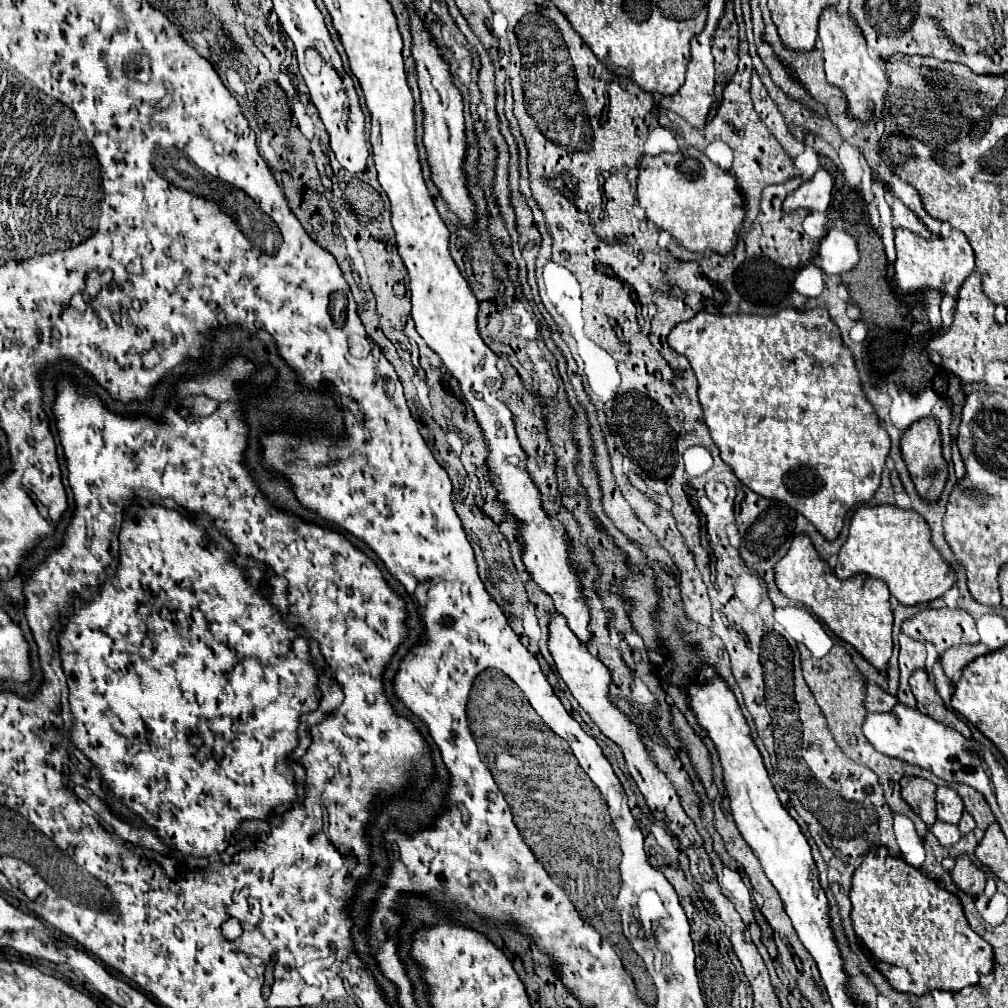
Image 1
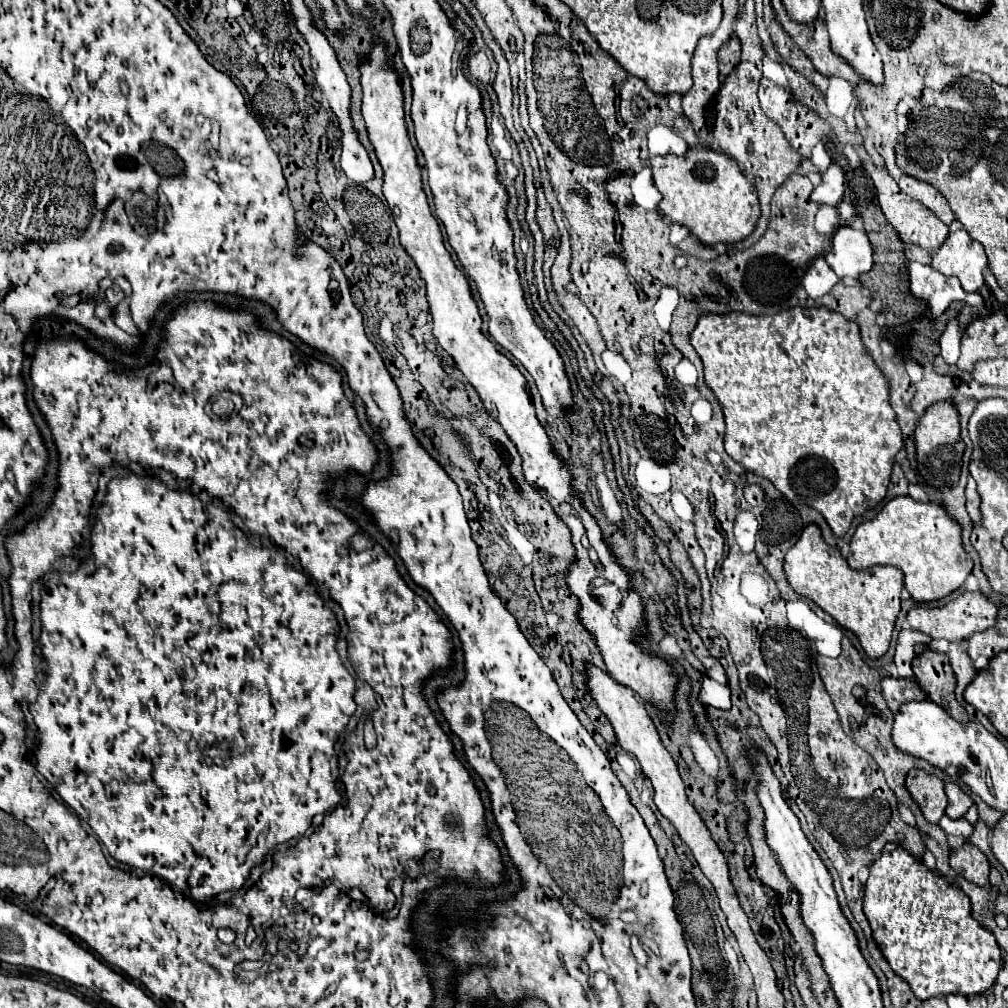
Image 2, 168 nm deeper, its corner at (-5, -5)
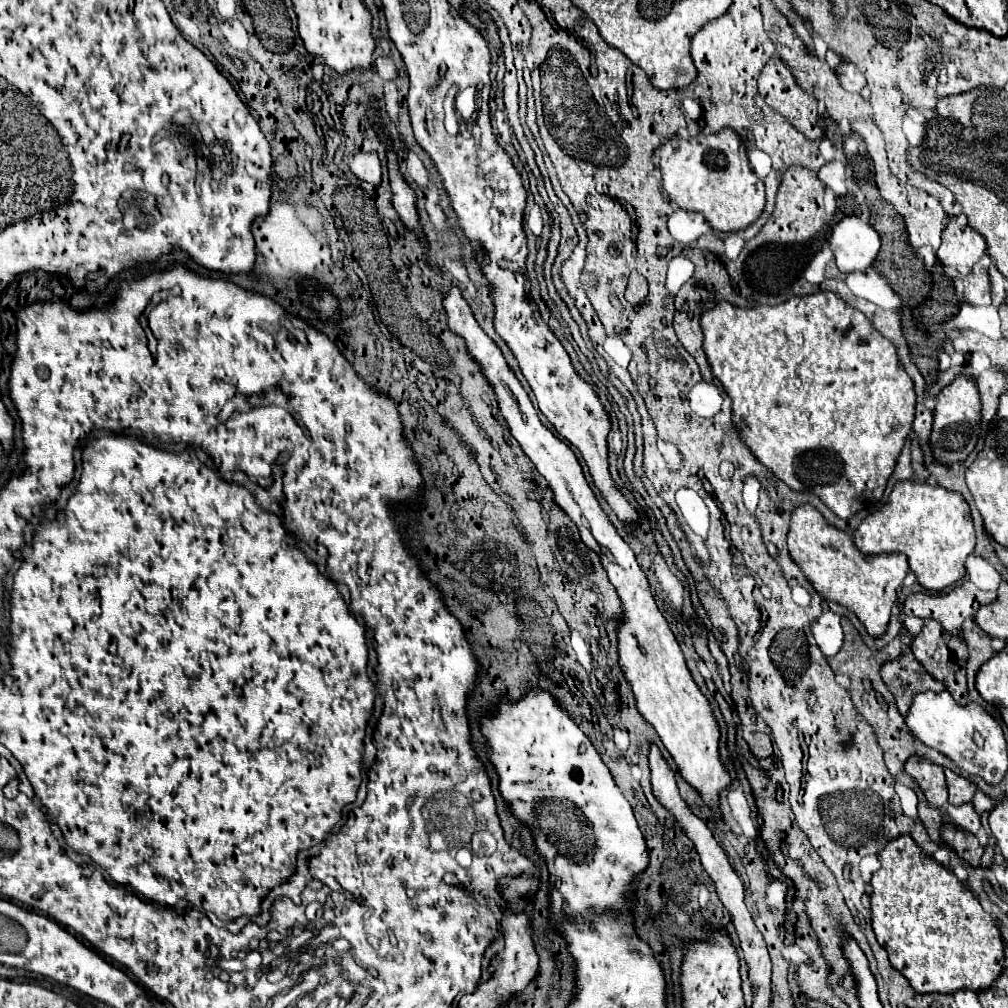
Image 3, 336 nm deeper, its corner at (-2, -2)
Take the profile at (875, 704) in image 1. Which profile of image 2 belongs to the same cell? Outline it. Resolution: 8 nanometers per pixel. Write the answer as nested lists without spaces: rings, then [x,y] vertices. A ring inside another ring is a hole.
[[[884,678],[882,680],[882,696],[890,706],[890,712],[896,714],[902,704],[912,700],[924,700],[926,694],[920,690],[916,680],[898,680],[898,678]]]

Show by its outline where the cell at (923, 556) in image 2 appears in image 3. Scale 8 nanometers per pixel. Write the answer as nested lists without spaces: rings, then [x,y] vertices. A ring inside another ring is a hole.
[[[915,479],[899,481],[889,495],[889,503],[885,503],[879,511],[867,515],[857,527],[853,537],[855,537],[855,545],[867,555],[905,553],[911,571],[917,575],[917,581],[931,591],[941,591],[953,585],[955,581],[963,579],[965,559],[975,549],[975,529],[973,529],[971,509],[963,499],[963,495],[959,495],[957,491],[943,489],[941,485],[929,485],[925,481],[915,481]]]

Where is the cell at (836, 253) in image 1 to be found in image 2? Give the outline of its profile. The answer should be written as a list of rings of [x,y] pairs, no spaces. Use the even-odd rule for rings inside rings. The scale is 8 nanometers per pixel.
[[[850,226],[838,228],[832,238],[832,250],[826,254],[826,262],[838,278],[860,278],[866,274],[874,264],[866,232]]]

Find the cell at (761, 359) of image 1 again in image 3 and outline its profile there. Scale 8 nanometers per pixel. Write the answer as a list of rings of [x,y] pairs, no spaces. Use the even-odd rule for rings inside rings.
[[[819,291],[819,293],[811,293],[811,295],[803,295],[803,297],[793,297],[781,305],[773,305],[773,307],[759,305],[753,309],[743,309],[743,307],[735,307],[727,301],[721,301],[713,309],[703,313],[701,327],[703,327],[703,335],[705,335],[703,349],[707,353],[709,365],[733,401],[733,423],[741,429],[743,441],[765,467],[769,467],[791,489],[817,493],[825,501],[825,505],[829,509],[833,509],[841,519],[855,515],[857,511],[865,509],[867,505],[871,505],[883,497],[887,479],[891,477],[897,457],[901,453],[901,447],[913,427],[915,391],[913,391],[913,379],[903,369],[903,363],[897,355],[895,345],[889,339],[885,339],[861,311],[847,305],[839,295],[833,295],[831,291]]]

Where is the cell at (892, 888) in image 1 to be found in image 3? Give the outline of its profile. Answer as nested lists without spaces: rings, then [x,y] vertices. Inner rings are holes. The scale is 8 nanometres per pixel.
[[[901,835],[887,843],[879,853],[881,869],[873,873],[871,885],[871,911],[873,931],[877,941],[889,953],[891,965],[911,983],[917,993],[955,993],[959,989],[983,991],[987,989],[1005,967],[1005,943],[993,917],[981,907],[979,899],[953,875],[911,839]]]

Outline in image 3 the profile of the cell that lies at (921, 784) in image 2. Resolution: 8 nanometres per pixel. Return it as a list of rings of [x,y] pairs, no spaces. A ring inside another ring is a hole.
[[[915,755],[907,759],[905,769],[921,785],[927,801],[933,807],[941,807],[947,801],[947,781],[945,781],[945,773],[941,765]]]

